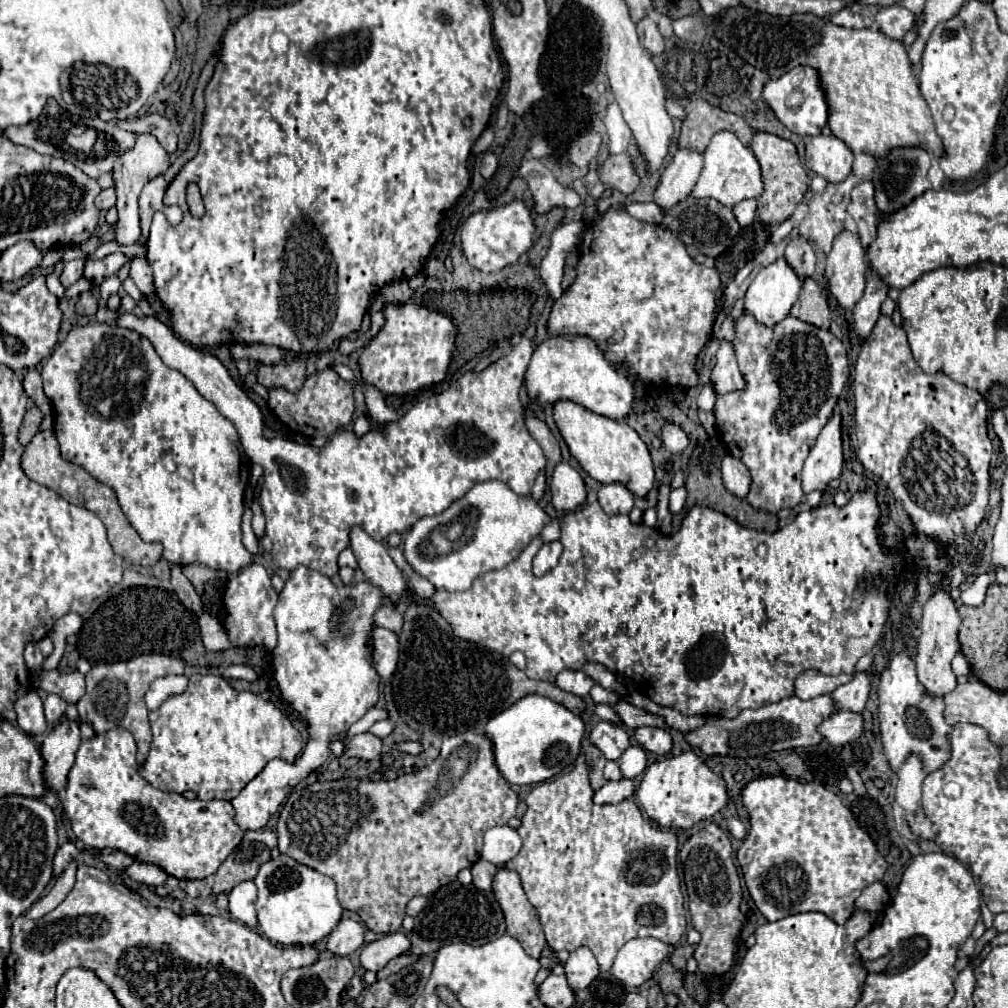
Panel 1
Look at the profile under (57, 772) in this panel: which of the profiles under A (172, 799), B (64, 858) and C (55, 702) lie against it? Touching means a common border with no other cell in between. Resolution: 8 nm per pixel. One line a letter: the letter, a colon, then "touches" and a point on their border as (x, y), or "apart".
A: touches (71, 767)
B: apart
C: touches (57, 722)

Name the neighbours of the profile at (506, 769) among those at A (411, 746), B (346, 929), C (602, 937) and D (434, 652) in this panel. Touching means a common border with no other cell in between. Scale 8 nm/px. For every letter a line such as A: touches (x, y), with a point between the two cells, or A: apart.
A: apart
B: apart
C: touches (557, 774)
D: touches (526, 695)

